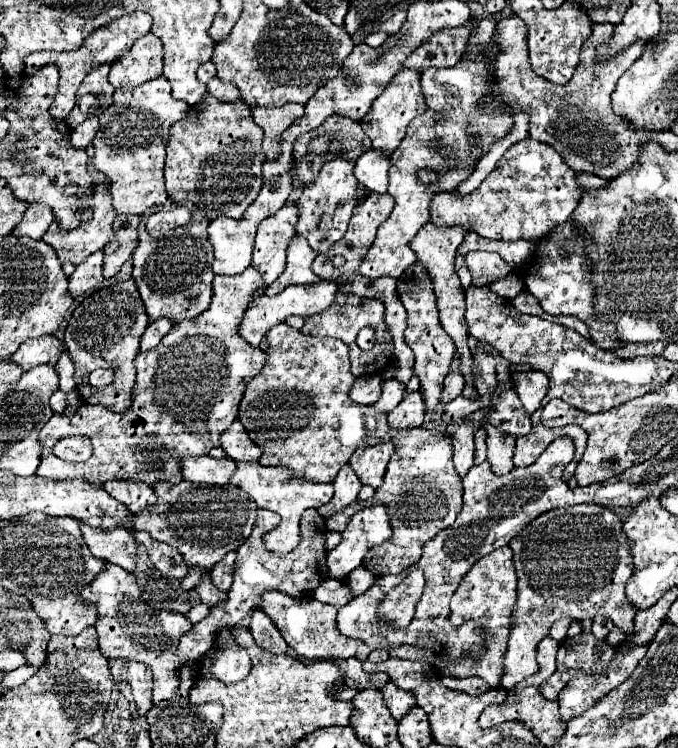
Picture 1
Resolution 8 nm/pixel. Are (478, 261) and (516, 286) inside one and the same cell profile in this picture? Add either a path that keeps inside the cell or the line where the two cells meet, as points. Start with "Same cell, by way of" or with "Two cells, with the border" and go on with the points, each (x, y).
Two cells, with the border (488, 285), (490, 281), (493, 281), (494, 279), (504, 278), (509, 274), (515, 273), (521, 277)

